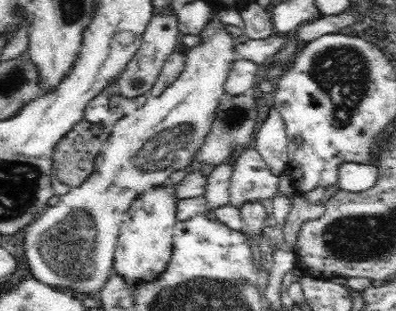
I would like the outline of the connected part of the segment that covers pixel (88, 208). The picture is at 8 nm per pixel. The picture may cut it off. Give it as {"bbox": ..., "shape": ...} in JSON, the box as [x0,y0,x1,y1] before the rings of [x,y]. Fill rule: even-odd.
{"bbox":[25,16,240,294],"shape":[[[215,16],[198,33],[200,44],[188,47],[185,67],[177,81],[173,81],[159,96],[147,96],[147,102],[129,115],[121,116],[115,123],[108,123],[109,136],[94,157],[91,175],[69,193],[61,195],[59,203],[51,209],[46,207],[37,219],[25,227],[25,255],[31,273],[53,288],[75,289],[89,294],[100,292],[110,274],[110,261],[124,213],[141,193],[169,182],[171,173],[192,165],[194,153],[204,142],[215,113],[227,94],[222,86],[227,81],[231,63],[240,58],[236,52],[234,37],[227,32],[223,22]]]}

